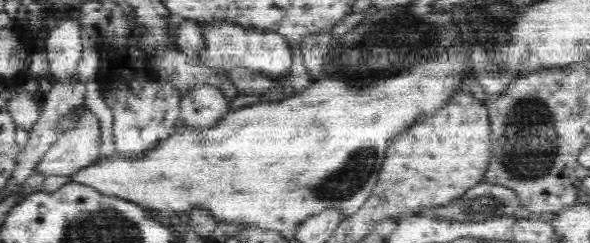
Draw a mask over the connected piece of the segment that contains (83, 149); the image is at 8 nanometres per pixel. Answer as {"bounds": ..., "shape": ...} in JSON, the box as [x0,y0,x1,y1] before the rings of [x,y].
{"bounds":[37,109,101,177],"shape":[[[86,109],[76,116],[72,125],[58,129],[56,141],[48,148],[37,169],[45,176],[65,175],[71,177],[80,169],[90,167],[101,160],[101,123],[93,111]]]}

